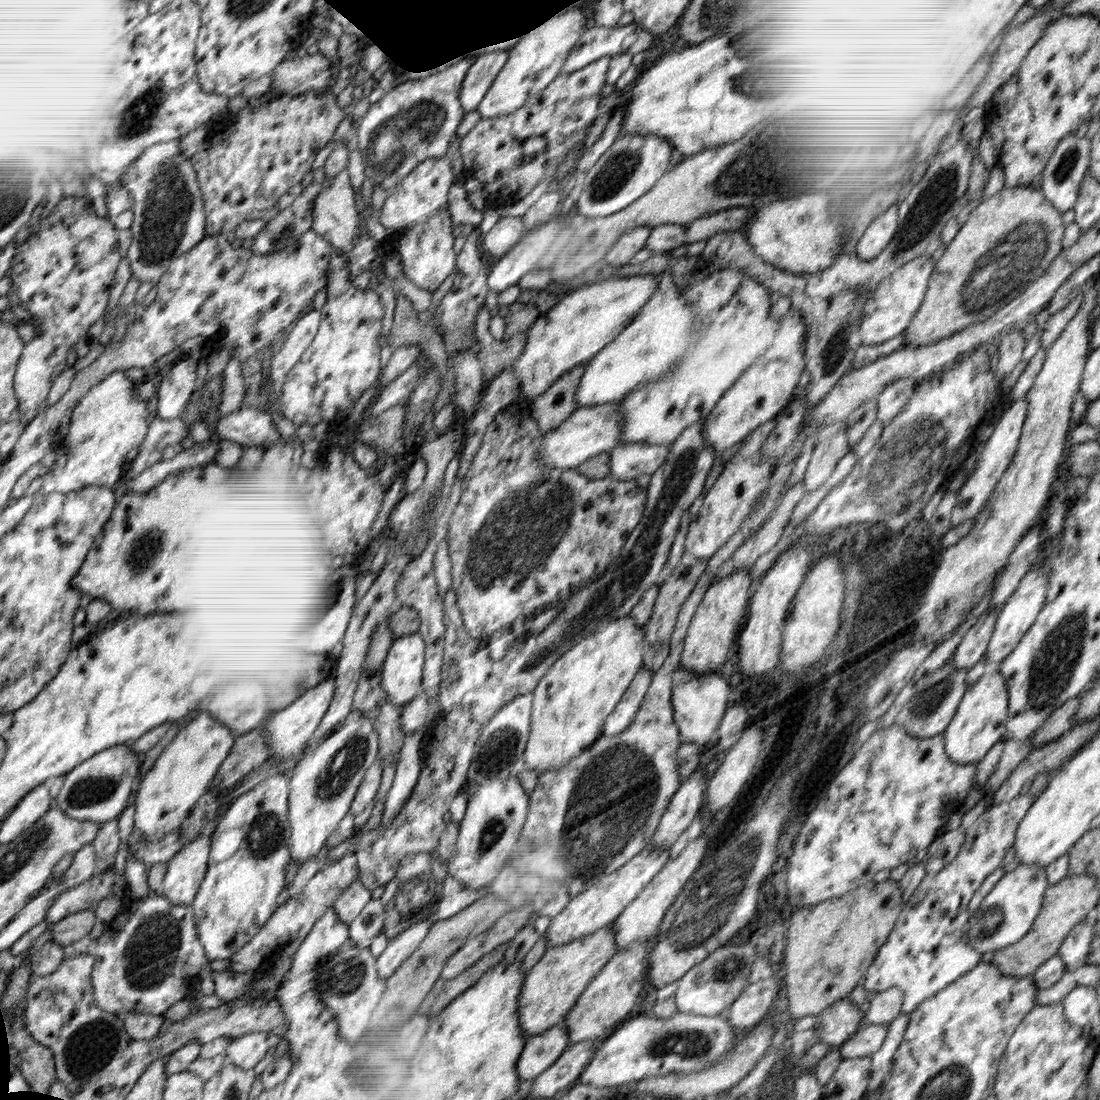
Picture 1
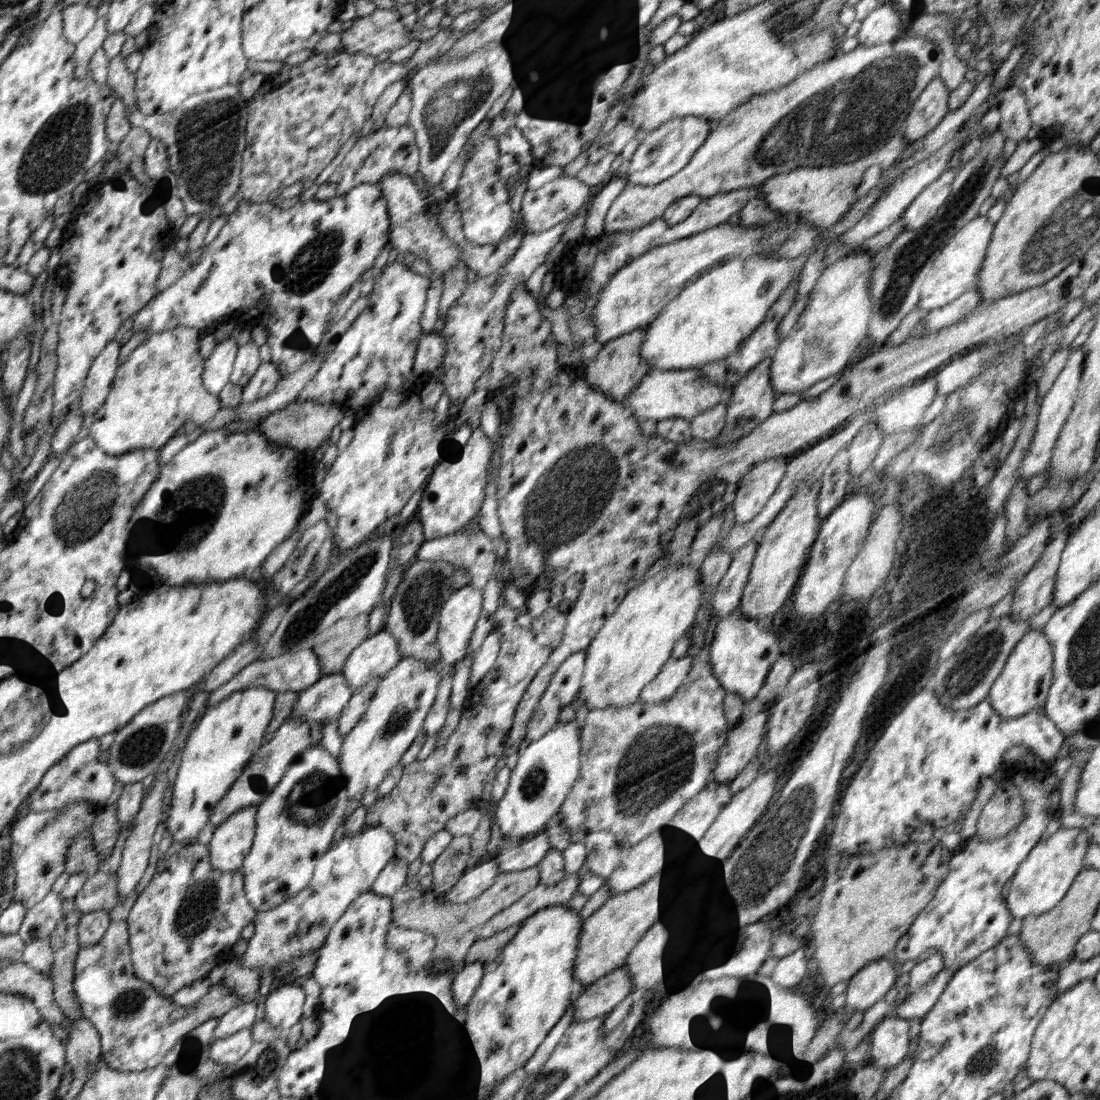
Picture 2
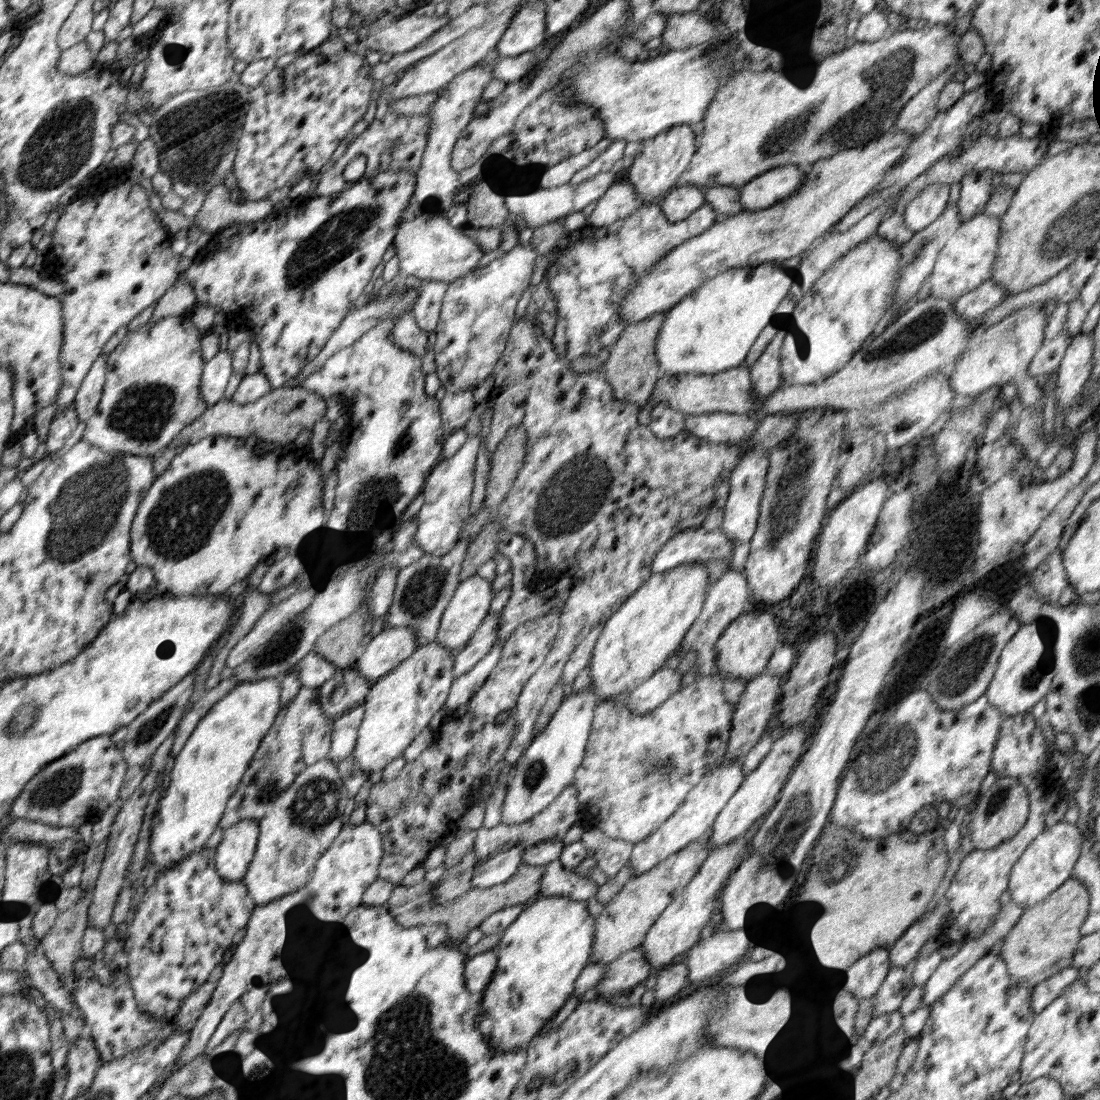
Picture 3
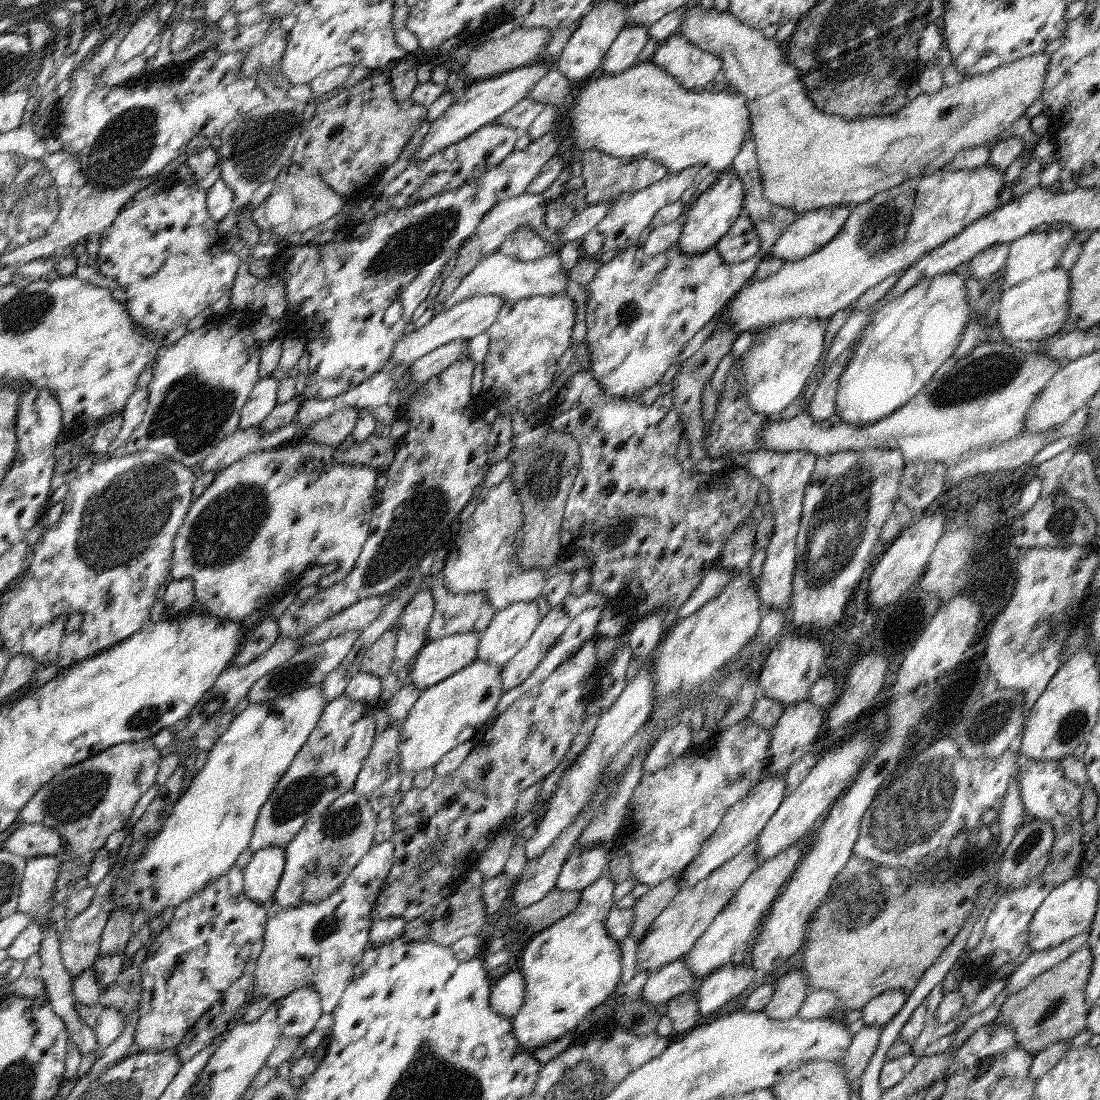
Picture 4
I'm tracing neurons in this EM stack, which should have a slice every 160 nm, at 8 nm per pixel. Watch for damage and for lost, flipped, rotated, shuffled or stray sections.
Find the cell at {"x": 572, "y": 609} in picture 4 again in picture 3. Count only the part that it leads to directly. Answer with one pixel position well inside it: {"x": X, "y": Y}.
{"x": 483, "y": 640}

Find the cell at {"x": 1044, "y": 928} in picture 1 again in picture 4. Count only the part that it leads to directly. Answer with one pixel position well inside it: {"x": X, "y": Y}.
{"x": 1052, "y": 1010}

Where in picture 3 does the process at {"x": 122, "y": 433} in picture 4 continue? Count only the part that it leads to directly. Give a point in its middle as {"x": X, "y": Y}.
{"x": 86, "y": 404}

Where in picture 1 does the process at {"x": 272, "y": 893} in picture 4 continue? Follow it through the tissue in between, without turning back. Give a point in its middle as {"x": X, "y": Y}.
{"x": 185, "y": 872}

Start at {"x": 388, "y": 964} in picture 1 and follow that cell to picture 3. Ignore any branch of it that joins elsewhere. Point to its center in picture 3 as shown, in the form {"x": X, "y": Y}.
{"x": 497, "y": 870}

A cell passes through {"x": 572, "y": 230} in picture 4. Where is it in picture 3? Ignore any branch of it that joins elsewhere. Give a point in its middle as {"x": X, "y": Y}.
{"x": 561, "y": 174}

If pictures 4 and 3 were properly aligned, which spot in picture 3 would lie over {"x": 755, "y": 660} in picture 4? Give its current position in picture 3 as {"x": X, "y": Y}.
{"x": 717, "y": 622}

